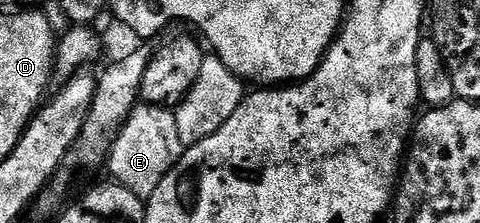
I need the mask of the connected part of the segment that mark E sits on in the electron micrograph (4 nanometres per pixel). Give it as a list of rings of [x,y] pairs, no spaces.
[[[139,103],[128,115],[122,125],[108,158],[108,170],[115,182],[136,196],[148,199],[160,187],[164,175],[178,162],[184,146],[180,143],[180,135],[176,135],[176,119],[173,112],[164,105],[147,105]]]

